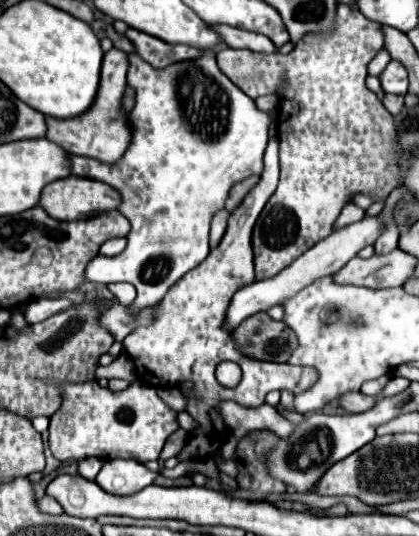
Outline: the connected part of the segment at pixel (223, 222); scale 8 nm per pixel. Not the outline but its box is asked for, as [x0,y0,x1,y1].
[211,212,229,248]

